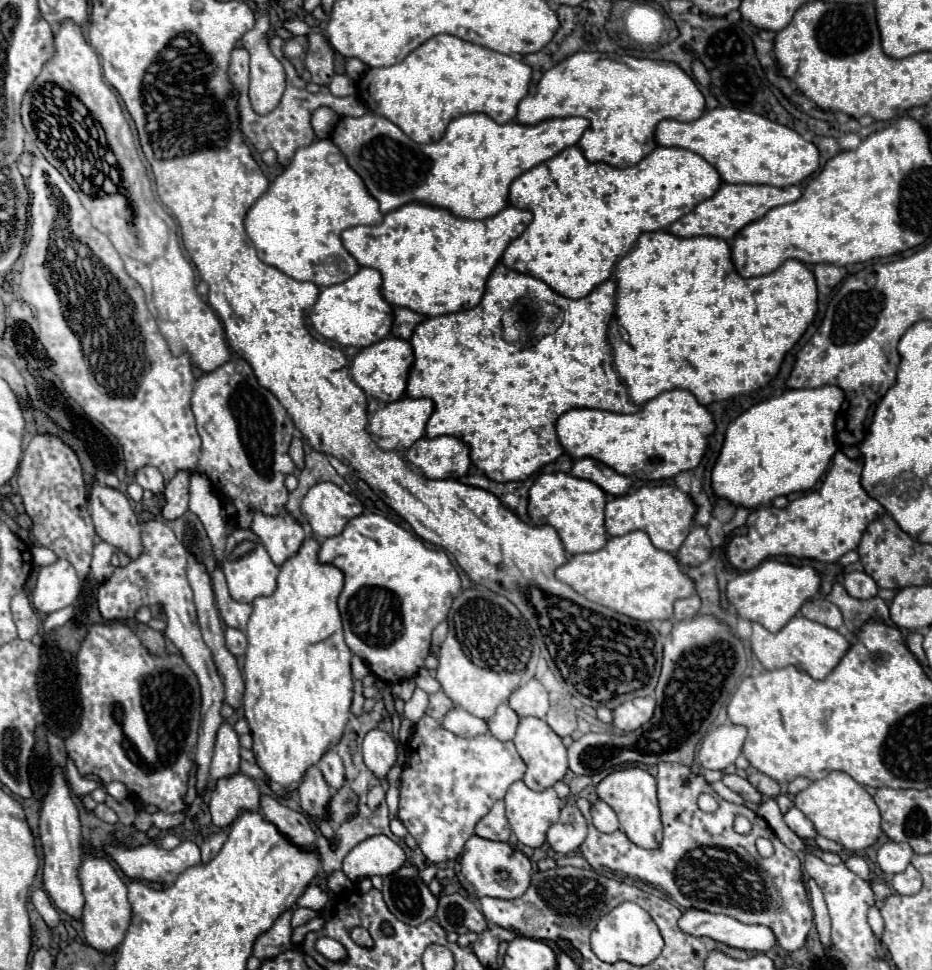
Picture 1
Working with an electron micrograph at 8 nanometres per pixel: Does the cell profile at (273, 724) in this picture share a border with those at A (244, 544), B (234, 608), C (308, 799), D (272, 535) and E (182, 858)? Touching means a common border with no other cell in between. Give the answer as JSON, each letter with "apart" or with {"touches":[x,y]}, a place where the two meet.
{"A":{"touches":[274,589]},"B":{"touches":[249,617]},"C":{"touches":[303,774]},"D":{"touches":[294,553]},"E":"apart"}

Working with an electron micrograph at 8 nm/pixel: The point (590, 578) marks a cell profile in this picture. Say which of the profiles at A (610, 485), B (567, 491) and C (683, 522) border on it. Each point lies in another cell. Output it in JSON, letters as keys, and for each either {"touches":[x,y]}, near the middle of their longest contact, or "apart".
{"A":"apart","B":{"touches":[591,551]},"C":{"touches":[648,536]}}

